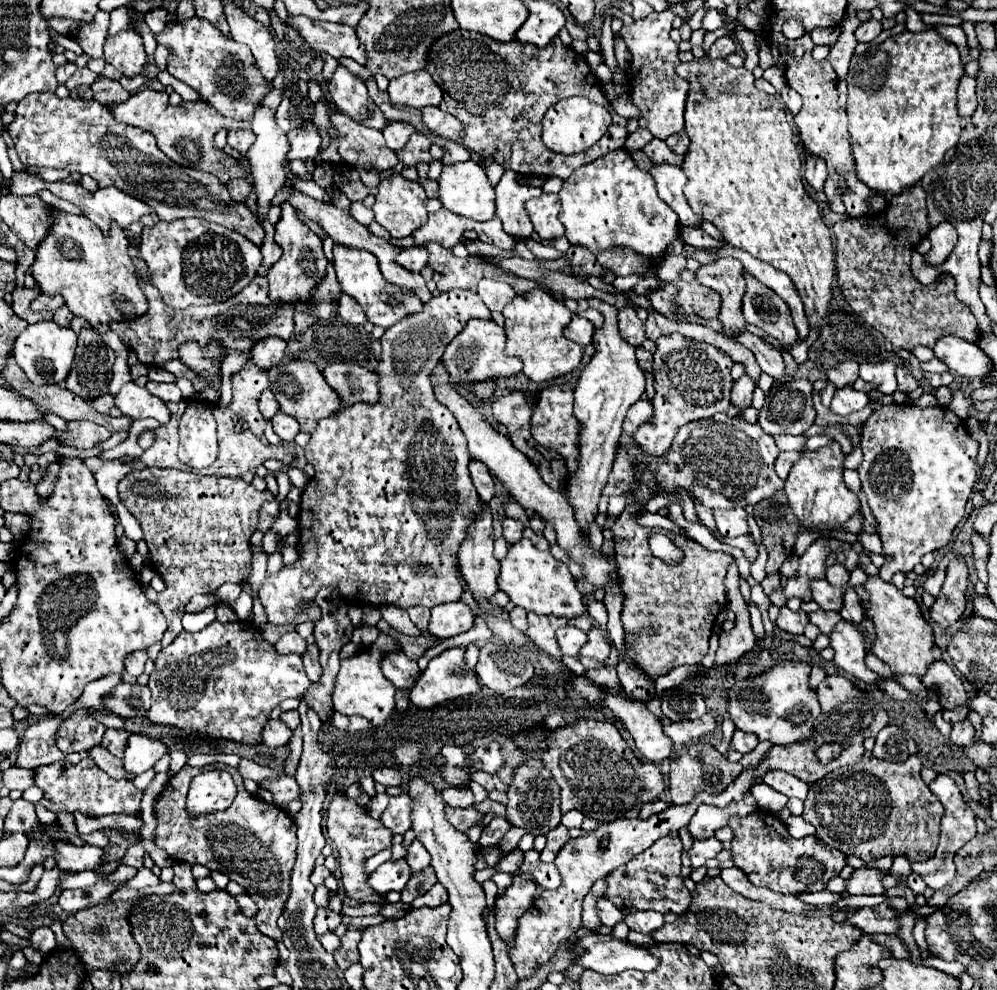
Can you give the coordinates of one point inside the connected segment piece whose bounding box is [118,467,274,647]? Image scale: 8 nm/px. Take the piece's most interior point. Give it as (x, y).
(198, 527)

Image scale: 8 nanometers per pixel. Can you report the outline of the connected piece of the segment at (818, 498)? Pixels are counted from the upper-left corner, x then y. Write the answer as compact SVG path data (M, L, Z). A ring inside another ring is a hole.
M832 441L826 447L820 447L816 451L810 451L802 447L800 459L794 463L788 479L786 479L786 495L790 501L792 511L800 519L800 523L810 531L832 531L842 527L858 509L860 501L858 495L852 493L844 479L842 479L842 463L844 455L840 451L840 445Z

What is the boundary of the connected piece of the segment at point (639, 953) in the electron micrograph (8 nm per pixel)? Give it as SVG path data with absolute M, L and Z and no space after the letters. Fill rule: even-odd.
M592 933L576 941L584 949L584 955L576 961L584 969L594 969L598 973L620 973L626 969L654 971L660 965L660 959L654 957L648 949L636 947L626 939L616 939L612 935Z

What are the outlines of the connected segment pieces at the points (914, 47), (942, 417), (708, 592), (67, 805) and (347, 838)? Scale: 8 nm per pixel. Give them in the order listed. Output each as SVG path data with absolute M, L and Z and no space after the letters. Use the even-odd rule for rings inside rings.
M932 25L920 33L902 31L900 35L888 37L878 45L870 45L864 53L854 55L848 73L848 131L852 157L856 161L858 179L878 193L898 195L924 177L928 169L940 163L944 153L952 149L960 139L960 117L956 111L956 89L964 65L956 45L946 41Z
M890 403L890 405L882 405L878 409L874 409L874 413L862 423L862 453L864 453L864 459L858 467L858 475L860 475L860 483L862 483L862 491L866 493L868 497L868 505L870 505L870 511L874 515L874 519L878 521L878 531L880 531L880 541L882 541L882 555L888 557L888 563L882 565L878 569L878 575L880 579L884 581L890 581L894 573L902 571L902 573L908 573L912 571L918 563L920 563L920 557L924 553L930 553L930 551L938 551L942 549L944 545L948 545L948 541L952 539L952 533L956 529L956 525L960 523L960 519L964 517L964 507L966 507L966 501L976 485L976 453L978 453L978 441L966 431L966 425L960 417L956 417L950 409L944 409L944 407L928 407L928 409L922 409L922 407L916 407L916 405L910 405L910 403L904 403L904 405L898 405L898 403Z
M628 507L614 523L614 559L620 575L620 589L624 591L622 623L626 631L634 633L632 637L626 637L626 655L640 665L650 679L654 679L674 667L702 663L708 653L710 629L720 609L726 607L724 577L732 557L722 551L708 551L692 539L658 527L640 527L636 523L638 511L642 511L642 507ZM659 532L666 533L684 551L684 561L680 565L666 565L652 555L648 537Z
M82 759L76 765L68 765L68 763L52 763L52 765L44 765L36 769L36 785L44 791L44 797L40 799L40 803L54 811L80 811L84 815L110 815L110 813L124 813L124 815L140 815L140 799L142 799L142 791L134 787L134 783L126 781L126 779L112 779L108 773L100 771L100 767L96 767L96 763L92 763L92 759Z
M338 791L330 805L328 805L328 837L334 841L336 849L338 849L338 861L340 861L340 871L342 871L342 885L344 891L350 899L358 899L360 905L364 903L386 903L384 895L376 893L370 885L368 885L368 873L364 871L366 859L370 859L372 855L376 855L382 849L390 849L392 847L392 837L394 833L390 829L386 829L382 825L382 821L372 819L366 811L366 807L360 807L358 803L354 803L352 799L344 797L344 791Z

